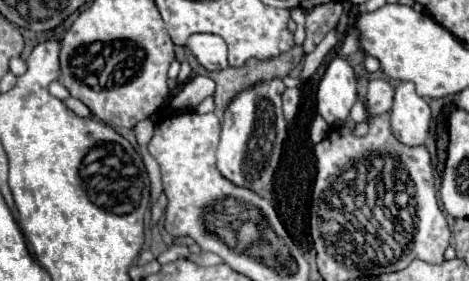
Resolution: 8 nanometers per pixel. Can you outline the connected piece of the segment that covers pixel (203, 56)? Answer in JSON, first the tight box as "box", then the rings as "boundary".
{"box":[186,33,228,71],"boundary":[[[196,33],[188,39],[186,47],[192,51],[192,55],[198,59],[198,63],[208,71],[220,71],[220,69],[228,67],[226,43],[220,35]]]}

